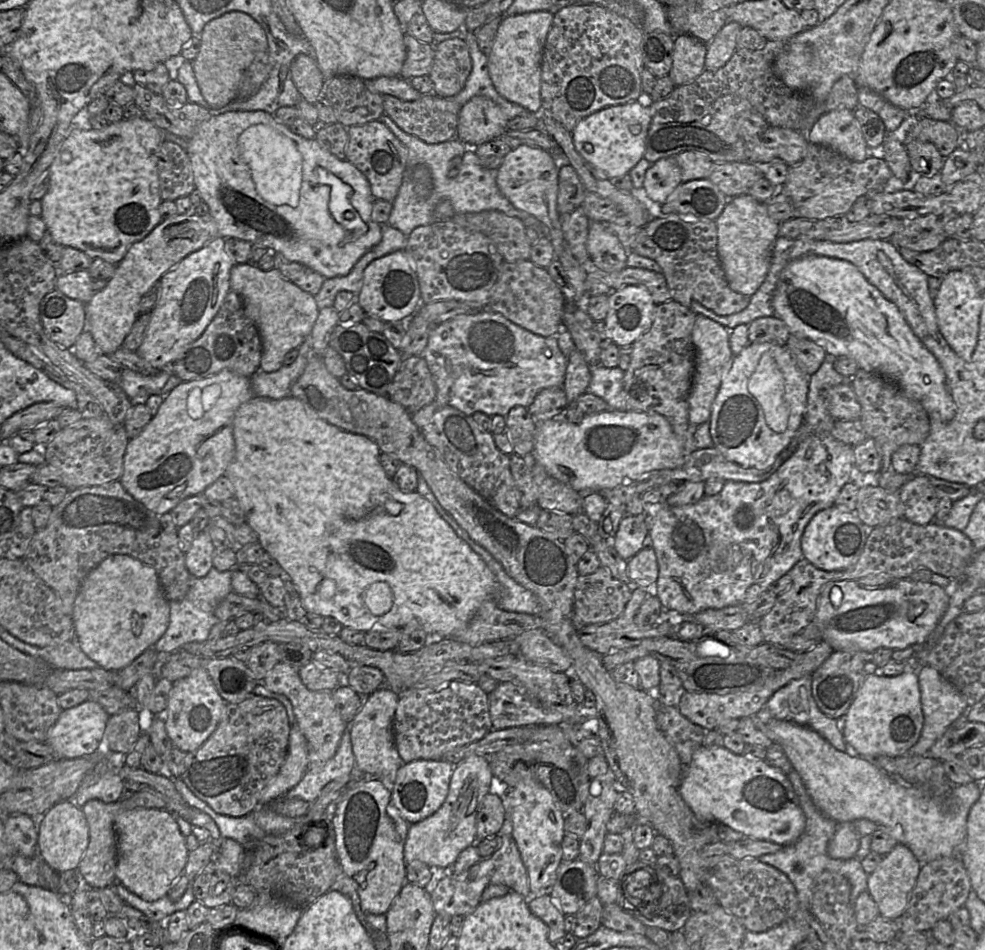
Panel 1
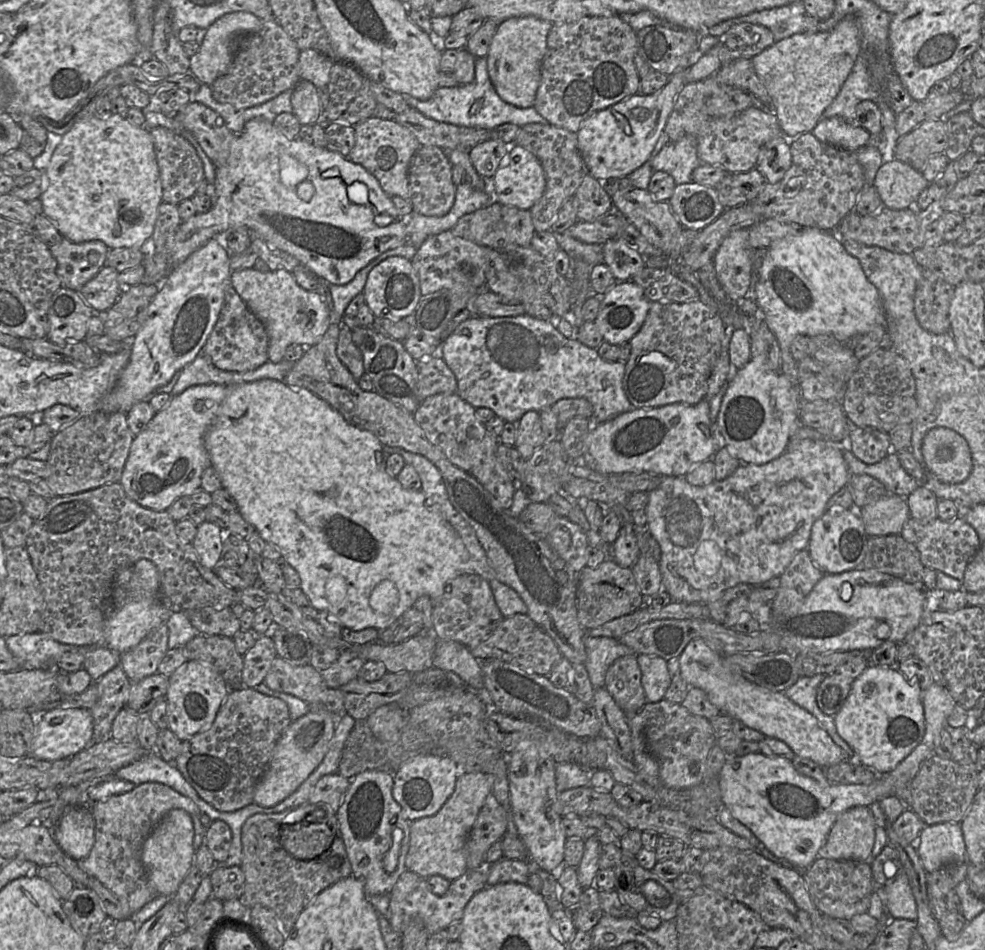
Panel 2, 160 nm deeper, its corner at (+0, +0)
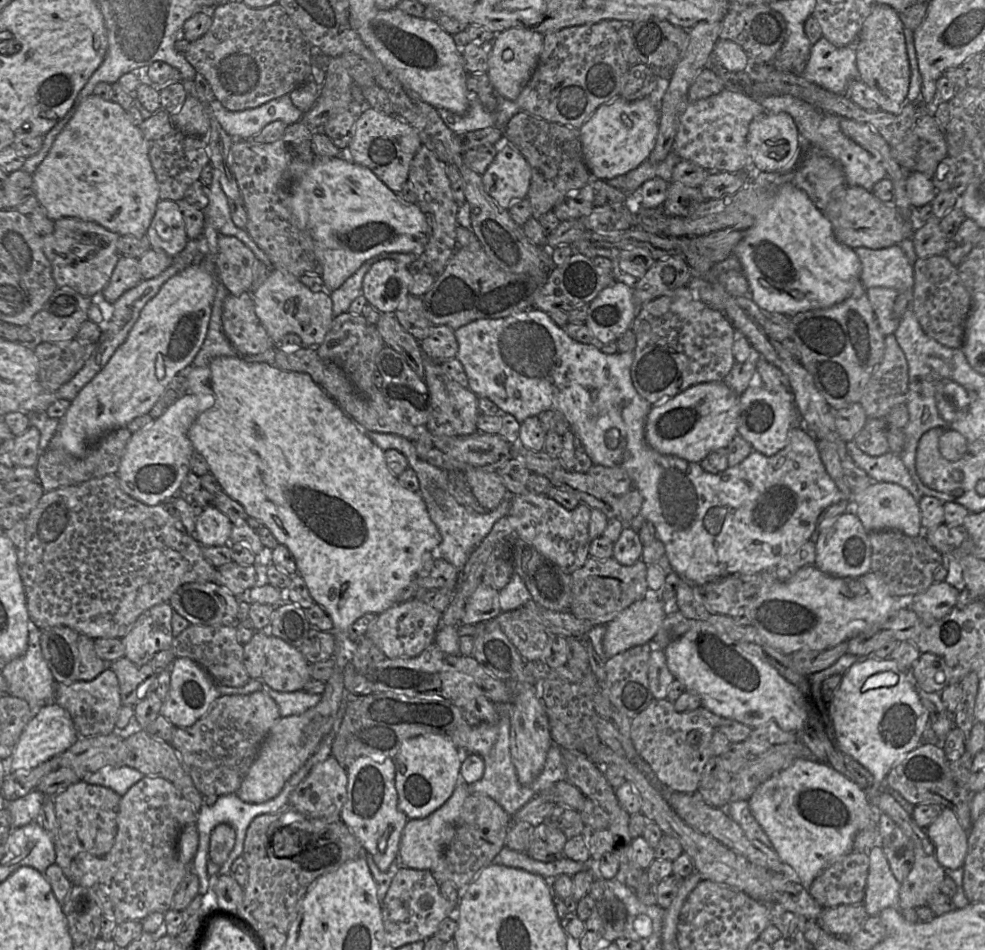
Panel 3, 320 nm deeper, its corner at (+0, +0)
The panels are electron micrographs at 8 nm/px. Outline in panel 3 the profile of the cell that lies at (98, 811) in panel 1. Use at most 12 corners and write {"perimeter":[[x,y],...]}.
{"perimeter":[[145,776],[122,797],[103,856],[71,862],[117,924],[165,913],[190,870],[177,857],[198,810]]}

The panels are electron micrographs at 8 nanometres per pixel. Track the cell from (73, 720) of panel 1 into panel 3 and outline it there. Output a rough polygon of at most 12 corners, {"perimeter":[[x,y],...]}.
{"perimeter":[[43,706],[24,728],[9,772],[27,772],[78,739],[69,713]]}

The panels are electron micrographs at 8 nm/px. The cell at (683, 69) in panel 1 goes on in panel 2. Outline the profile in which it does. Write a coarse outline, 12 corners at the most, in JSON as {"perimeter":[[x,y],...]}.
{"perimeter":[[685,70],[584,120],[577,142],[602,182],[650,161]]}

